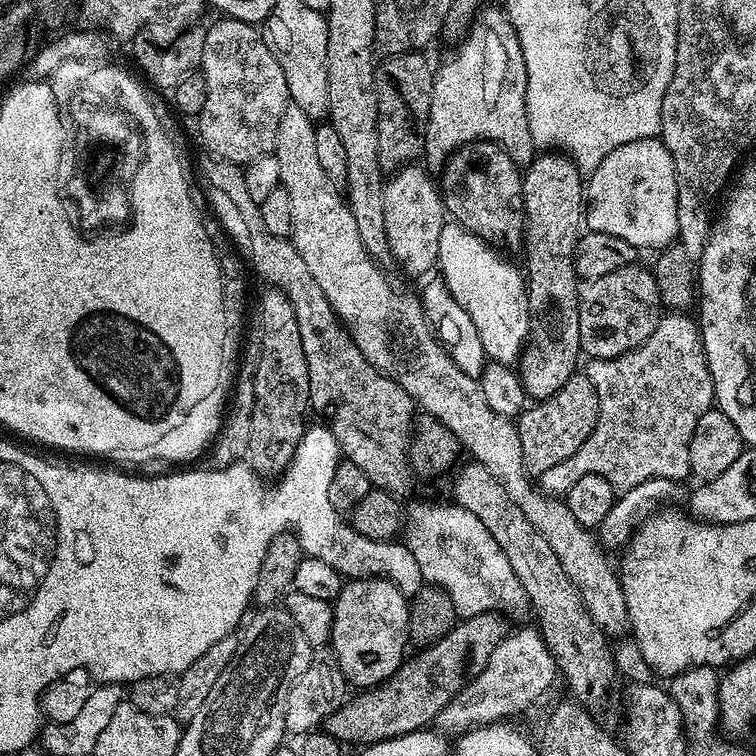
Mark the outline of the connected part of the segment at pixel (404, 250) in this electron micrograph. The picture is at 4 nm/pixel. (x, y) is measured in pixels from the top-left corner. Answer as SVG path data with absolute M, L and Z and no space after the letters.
M413 162L397 168L384 181L384 213L386 214L385 234L388 243L388 256L396 259L412 276L427 277L428 271L438 264L438 242L442 238L442 230L446 223L446 211L441 189L437 181L431 180L429 169Z

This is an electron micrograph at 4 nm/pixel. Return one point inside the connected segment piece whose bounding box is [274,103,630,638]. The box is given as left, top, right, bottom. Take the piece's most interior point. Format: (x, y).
(392, 331)

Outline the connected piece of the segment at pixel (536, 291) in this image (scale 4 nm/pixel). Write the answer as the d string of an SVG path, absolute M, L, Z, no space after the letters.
M548 150L523 172L524 241L528 248L526 287L528 289L528 342L520 353L518 375L525 397L539 402L550 398L571 376L577 375L576 359L581 359L578 330L578 290L576 245L580 243L582 225L586 220L586 184L575 162L567 156Z

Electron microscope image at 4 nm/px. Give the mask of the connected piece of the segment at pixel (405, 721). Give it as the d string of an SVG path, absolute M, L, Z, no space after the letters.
M498 612L461 619L446 638L421 647L417 656L409 655L389 680L356 694L360 696L345 699L336 712L328 716L326 731L335 740L367 746L427 729L442 706L449 704L472 677L486 670L490 654L494 654L510 631L510 625L504 620L507 619Z

